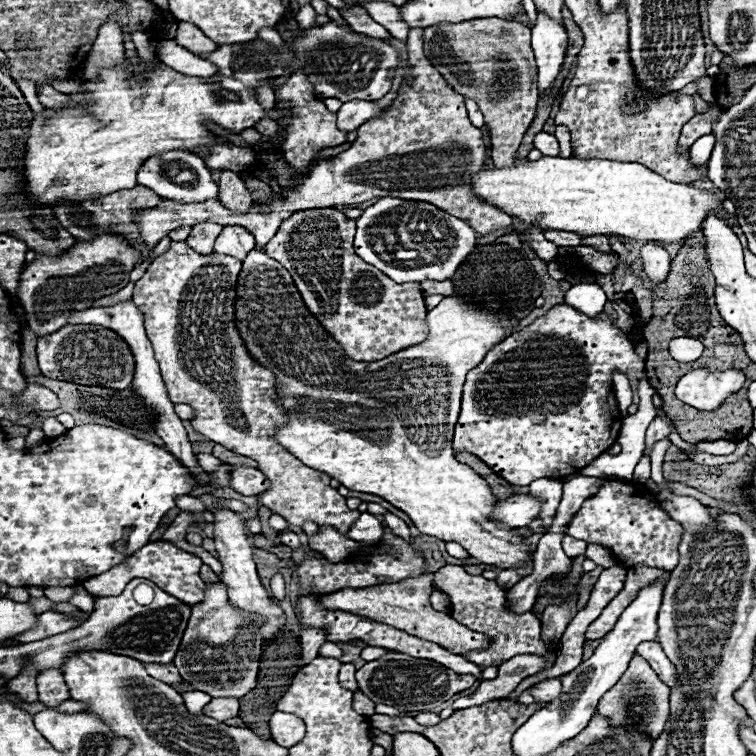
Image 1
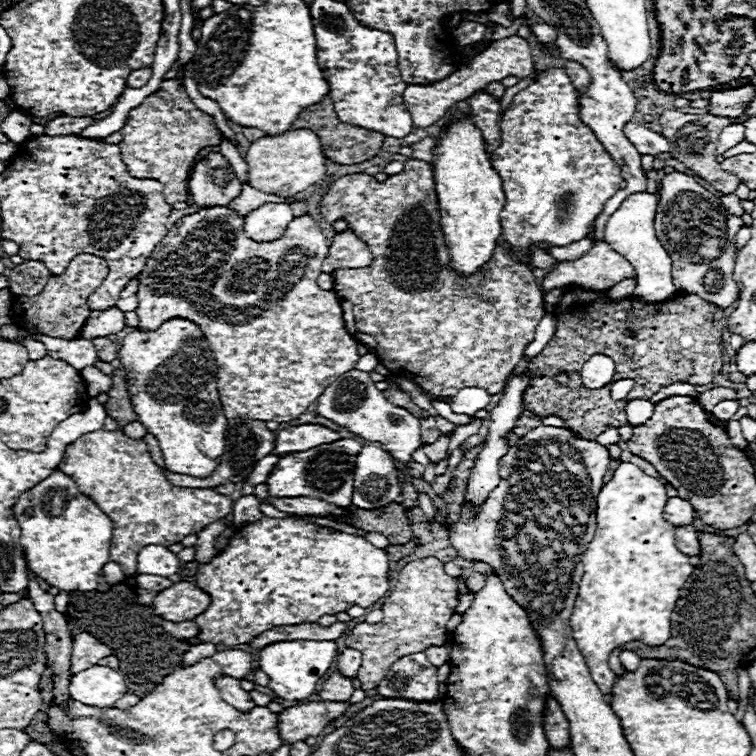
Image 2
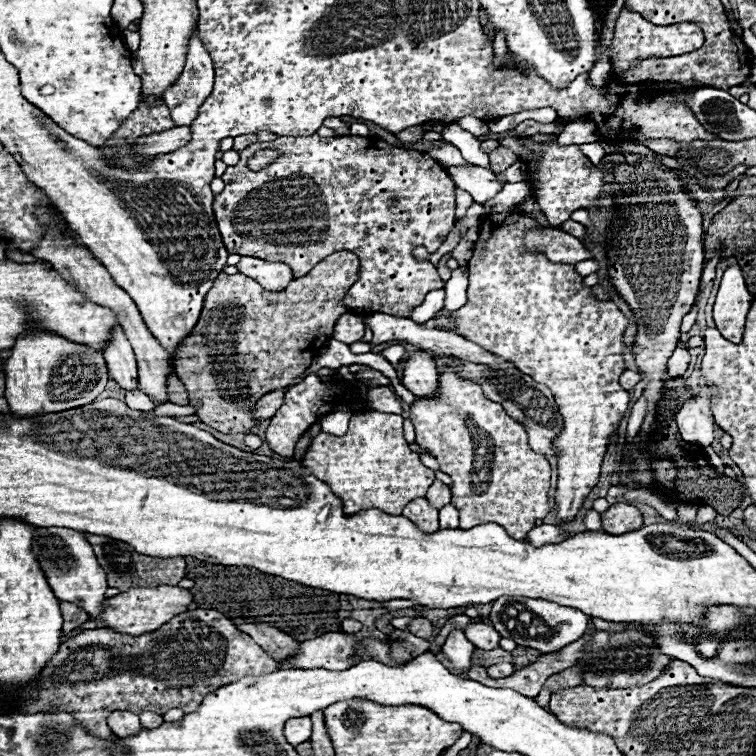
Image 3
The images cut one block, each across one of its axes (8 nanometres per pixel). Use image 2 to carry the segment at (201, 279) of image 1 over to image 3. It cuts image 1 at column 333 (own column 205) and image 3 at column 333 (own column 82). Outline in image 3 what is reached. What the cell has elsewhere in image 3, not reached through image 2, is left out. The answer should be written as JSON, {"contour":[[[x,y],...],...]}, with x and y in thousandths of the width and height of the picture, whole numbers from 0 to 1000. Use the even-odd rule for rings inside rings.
{"contour":[[[476,542],[466,550],[463,566],[455,577],[439,577],[431,571],[423,571],[421,577],[415,577],[415,582],[410,585],[397,611],[407,624],[418,627],[421,635],[429,635],[437,640],[439,651],[450,656],[455,677],[468,680],[471,675],[481,675],[481,672],[503,672],[505,677],[513,677],[513,680],[532,680],[534,669],[548,659],[561,659],[563,648],[574,638],[574,624],[556,611],[556,603],[545,598],[540,585],[534,582],[532,556],[534,553],[524,548]]]}

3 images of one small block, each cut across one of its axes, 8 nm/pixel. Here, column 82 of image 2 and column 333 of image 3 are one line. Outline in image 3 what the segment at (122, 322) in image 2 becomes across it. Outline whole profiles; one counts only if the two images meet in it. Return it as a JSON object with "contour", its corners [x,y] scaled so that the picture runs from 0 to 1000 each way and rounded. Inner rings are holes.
{"contour":[[[458,413],[455,418],[450,418],[450,423],[444,423],[442,429],[442,439],[439,439],[442,450],[450,450],[455,455],[468,455],[481,444],[481,423],[474,415]]]}

